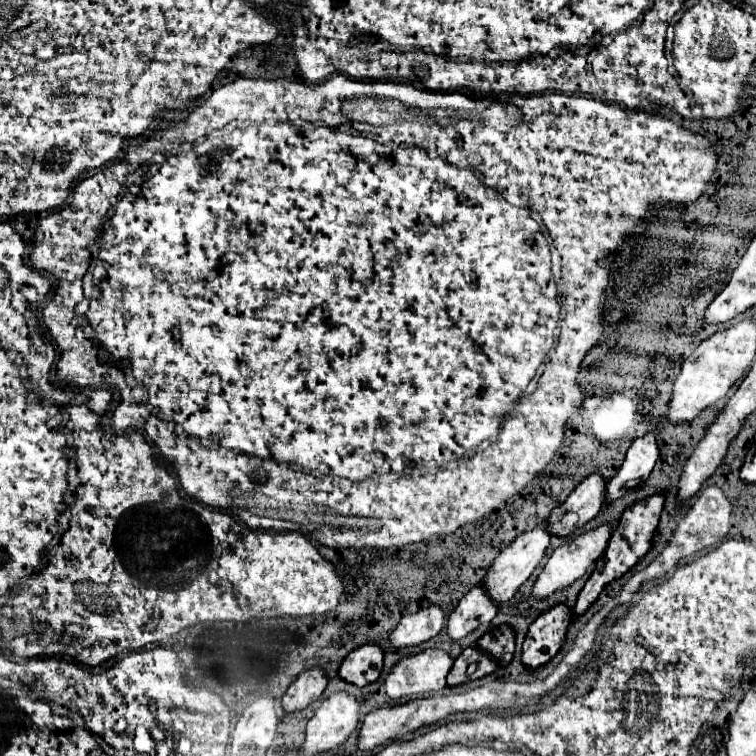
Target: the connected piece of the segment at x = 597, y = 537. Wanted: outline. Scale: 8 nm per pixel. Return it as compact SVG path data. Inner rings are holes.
M605 523L605 525L599 525L599 527L595 527L595 529L585 531L585 533L577 535L577 537L569 539L569 541L563 543L561 547L557 547L557 549L551 553L551 557L549 557L547 565L543 567L541 575L537 577L537 581L535 581L535 585L533 585L533 595L535 595L537 599L549 597L549 595L553 595L555 591L559 591L559 589L571 585L571 583L577 581L579 577L583 577L585 571L587 571L587 567L593 565L593 563L603 555L605 547L607 547L607 541L609 541L609 537L611 537L611 531L613 531L613 525L611 525L611 523Z

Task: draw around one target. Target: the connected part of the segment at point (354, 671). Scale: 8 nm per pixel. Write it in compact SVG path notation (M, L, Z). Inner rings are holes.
M365 643L353 649L343 659L339 667L339 677L359 687L365 687L379 679L379 673L383 669L383 655L385 651L377 643Z

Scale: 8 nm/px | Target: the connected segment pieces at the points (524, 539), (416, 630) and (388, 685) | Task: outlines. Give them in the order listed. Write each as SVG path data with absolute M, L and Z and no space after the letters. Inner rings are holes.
M543 521L539 523L533 531L527 531L527 533L521 533L511 545L505 547L505 551L501 551L493 565L489 567L487 571L487 577L485 577L485 587L489 589L489 595L497 601L497 603L503 603L503 601L509 601L517 589L529 579L529 575L533 573L533 569L541 563L547 547L549 547L549 541L551 541L551 533L549 533L549 521Z
M429 605L425 609L419 609L419 613L405 615L397 629L391 633L391 645L397 649L403 647L417 647L431 637L435 637L443 623L447 619L447 613L441 605Z
M425 649L419 653L405 653L385 679L385 689L391 699L411 695L425 695L441 691L445 677L453 667L453 659L443 649Z

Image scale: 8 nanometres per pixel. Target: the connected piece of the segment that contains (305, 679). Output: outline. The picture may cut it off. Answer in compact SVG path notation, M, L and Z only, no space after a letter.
M311 667L305 669L295 677L291 687L283 695L283 709L289 713L301 711L307 705L311 705L315 699L321 697L321 693L327 687L327 673L323 667Z

